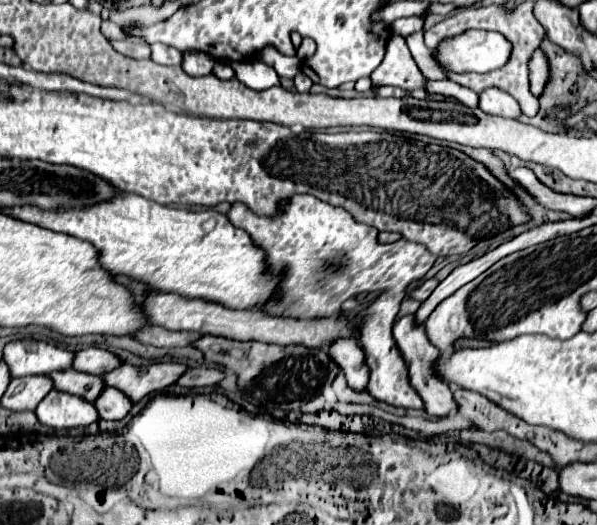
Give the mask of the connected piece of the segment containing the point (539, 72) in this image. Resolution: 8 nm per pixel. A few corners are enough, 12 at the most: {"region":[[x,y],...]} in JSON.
{"region":[[541,49],[531,57],[531,93],[539,97],[547,83],[547,61]]}

